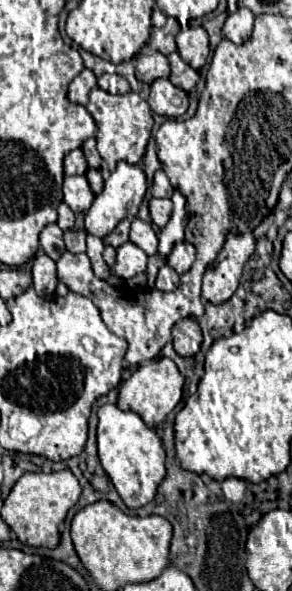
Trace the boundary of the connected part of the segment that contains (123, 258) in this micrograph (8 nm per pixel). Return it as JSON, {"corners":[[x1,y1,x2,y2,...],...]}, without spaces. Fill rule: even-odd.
{"corners":[[127,242,121,248,117,248,117,262,113,268,115,276,129,280,135,274,145,272,145,268,147,268,147,254,139,246,133,246,133,242]]}

